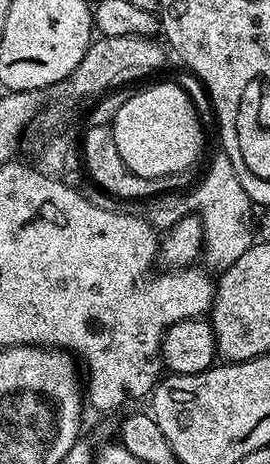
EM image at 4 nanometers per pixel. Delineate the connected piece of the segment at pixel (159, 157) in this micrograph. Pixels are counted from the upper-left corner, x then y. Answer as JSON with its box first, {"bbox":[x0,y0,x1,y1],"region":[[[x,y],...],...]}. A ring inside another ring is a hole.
{"bbox":[112,82,202,178],"region":[[[158,82],[139,94],[131,93],[124,108],[116,112],[112,123],[120,160],[136,172],[136,176],[155,178],[182,174],[198,158],[202,150],[202,126],[190,98],[174,82]]]}

